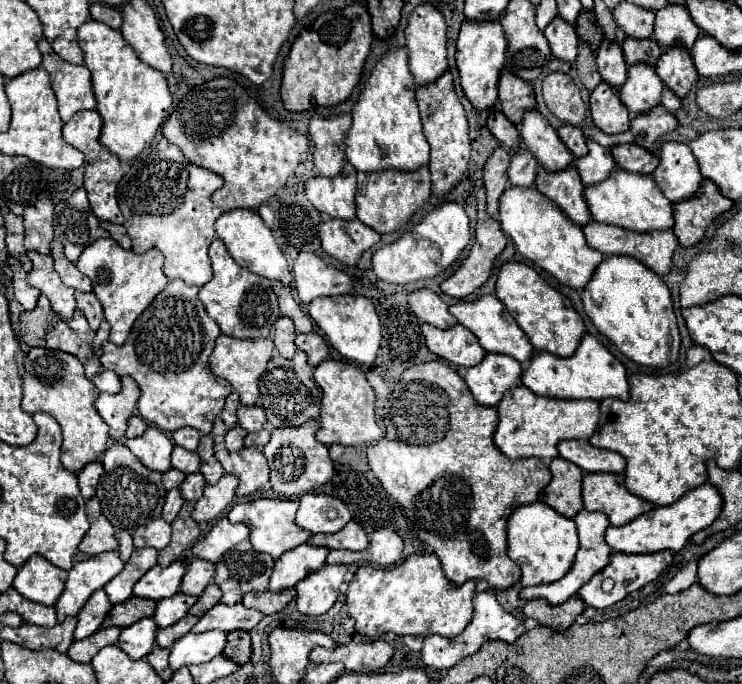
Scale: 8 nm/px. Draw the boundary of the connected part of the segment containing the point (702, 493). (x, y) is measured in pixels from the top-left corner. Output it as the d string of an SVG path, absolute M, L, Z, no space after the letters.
M705 483L705 485L685 493L673 505L653 507L651 511L643 513L643 517L637 517L635 521L631 521L631 525L607 527L605 541L613 551L629 553L629 555L657 553L657 551L665 551L665 549L667 551L679 551L691 539L693 533L705 529L707 525L711 525L711 521L717 519L721 505L723 505L723 501L721 501L719 491L713 485Z

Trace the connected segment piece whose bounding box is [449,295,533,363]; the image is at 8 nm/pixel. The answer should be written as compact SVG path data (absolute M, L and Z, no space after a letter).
M485 295L473 303L455 303L449 307L451 315L457 317L457 321L467 327L477 339L479 345L487 351L487 353L501 353L501 355L509 355L513 359L517 359L519 363L531 361L533 355L533 345L529 343L527 335L519 329L519 325L515 323L513 317L509 317L507 309L503 307L503 303L495 297L495 295Z

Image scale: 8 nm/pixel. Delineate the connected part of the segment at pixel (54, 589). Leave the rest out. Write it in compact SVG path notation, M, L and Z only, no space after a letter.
M33 555L25 565L19 567L19 573L13 581L13 587L27 599L41 605L55 605L63 593L67 571L55 567L41 555Z

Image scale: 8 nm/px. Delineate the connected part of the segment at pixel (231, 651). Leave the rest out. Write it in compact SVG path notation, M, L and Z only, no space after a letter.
M231 631L227 635L227 645L223 649L223 655L237 665L245 665L251 657L251 639L247 631Z

